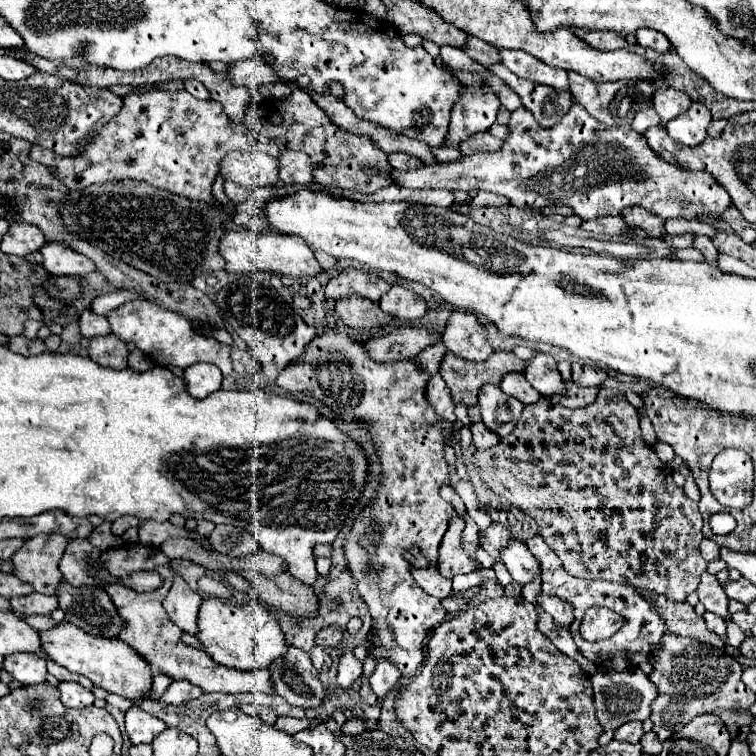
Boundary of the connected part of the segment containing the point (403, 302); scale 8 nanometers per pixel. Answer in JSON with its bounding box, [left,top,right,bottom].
[379,284,427,320]

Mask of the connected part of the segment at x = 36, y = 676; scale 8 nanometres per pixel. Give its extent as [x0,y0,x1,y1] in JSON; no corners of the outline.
[3,652,45,686]

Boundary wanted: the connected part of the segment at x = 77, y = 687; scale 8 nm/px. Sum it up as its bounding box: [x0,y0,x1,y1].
[59,682,95,708]

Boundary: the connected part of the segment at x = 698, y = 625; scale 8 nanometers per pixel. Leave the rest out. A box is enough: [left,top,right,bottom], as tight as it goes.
[641,592,739,658]

